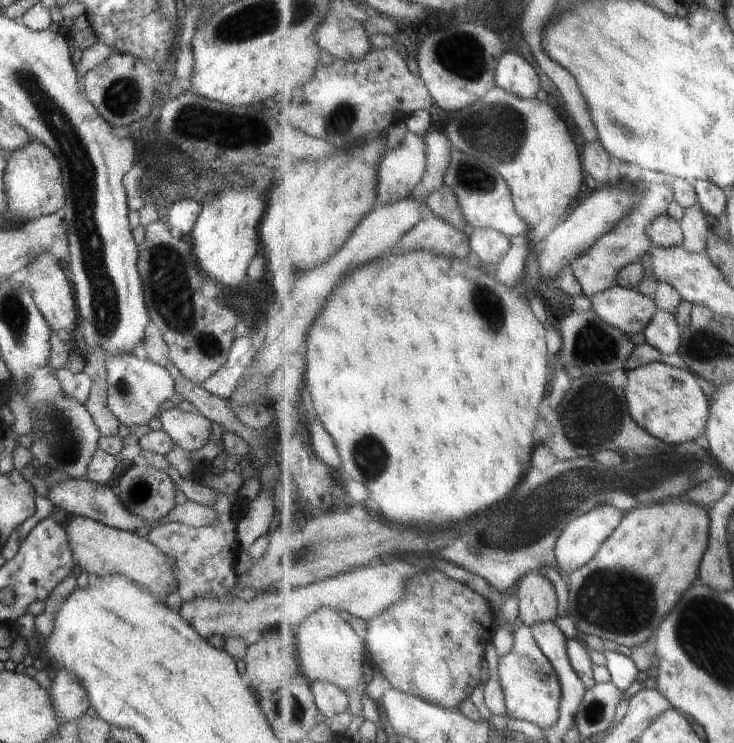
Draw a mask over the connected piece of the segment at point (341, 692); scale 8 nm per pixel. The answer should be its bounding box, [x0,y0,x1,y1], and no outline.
[313,682,350,720]

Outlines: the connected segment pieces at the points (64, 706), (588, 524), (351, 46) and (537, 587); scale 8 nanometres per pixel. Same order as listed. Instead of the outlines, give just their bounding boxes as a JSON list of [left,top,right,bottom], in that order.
[[47,668,90,721],[557,505,626,581],[318,4,376,60],[516,572,560,628]]

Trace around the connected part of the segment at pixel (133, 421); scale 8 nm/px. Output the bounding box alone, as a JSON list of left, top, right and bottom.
[106,353,176,428]

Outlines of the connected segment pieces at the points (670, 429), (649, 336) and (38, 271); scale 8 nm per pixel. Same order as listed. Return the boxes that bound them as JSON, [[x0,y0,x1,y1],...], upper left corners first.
[[627,361,711,446],[644,308,683,354],[26,252,79,336]]

